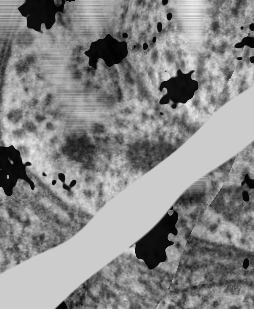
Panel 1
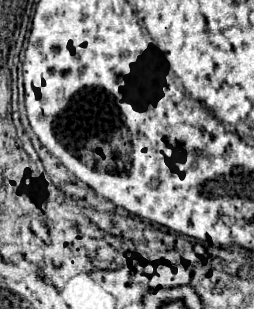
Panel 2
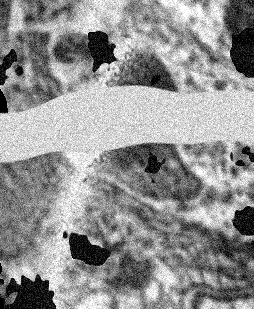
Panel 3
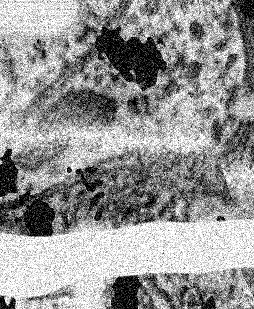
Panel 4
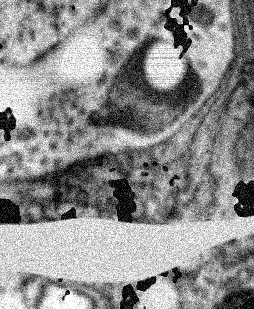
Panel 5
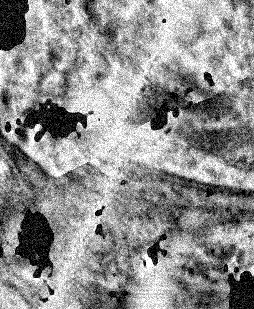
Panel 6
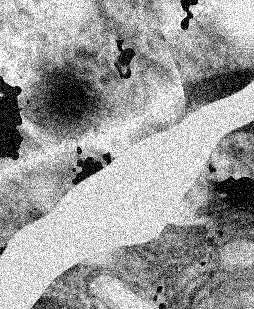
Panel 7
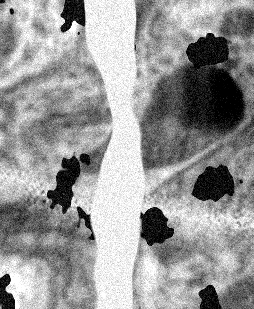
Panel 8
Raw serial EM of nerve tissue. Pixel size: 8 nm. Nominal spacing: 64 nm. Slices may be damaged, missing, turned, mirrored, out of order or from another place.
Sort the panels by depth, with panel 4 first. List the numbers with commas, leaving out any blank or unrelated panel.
4, 6, 1, 7, 2, 5, 8, 3

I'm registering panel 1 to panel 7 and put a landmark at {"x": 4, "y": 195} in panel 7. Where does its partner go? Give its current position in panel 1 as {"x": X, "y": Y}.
{"x": 5, "y": 262}

